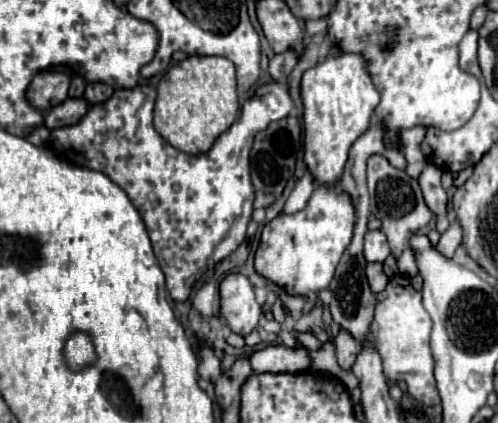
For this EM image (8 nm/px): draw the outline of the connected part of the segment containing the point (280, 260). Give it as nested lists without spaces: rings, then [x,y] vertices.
[[[319,186],[311,194],[307,208],[295,214],[279,214],[265,224],[255,254],[255,270],[289,294],[307,296],[319,292],[331,284],[335,266],[353,238],[355,222],[357,214],[351,196],[345,192],[337,194],[329,186]]]

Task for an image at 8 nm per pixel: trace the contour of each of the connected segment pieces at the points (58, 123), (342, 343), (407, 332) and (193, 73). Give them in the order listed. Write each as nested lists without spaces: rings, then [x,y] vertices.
[[[67,98],[65,102],[61,102],[45,114],[45,126],[49,130],[73,126],[75,122],[79,122],[79,118],[83,118],[83,114],[87,114],[87,110],[89,102],[85,98]]]
[[[339,332],[339,336],[335,338],[335,346],[337,346],[337,362],[343,370],[351,370],[351,366],[355,364],[355,358],[359,356],[359,346],[357,342],[347,334],[347,332]]]
[[[393,276],[383,292],[377,294],[375,320],[371,324],[371,344],[381,356],[383,374],[391,380],[405,380],[407,392],[423,406],[439,404],[439,392],[433,378],[433,356],[429,350],[431,318],[423,310],[421,292],[413,290],[407,276]]]
[[[189,56],[175,64],[157,86],[155,130],[185,154],[207,152],[213,142],[237,118],[239,98],[235,90],[235,66],[221,56]]]

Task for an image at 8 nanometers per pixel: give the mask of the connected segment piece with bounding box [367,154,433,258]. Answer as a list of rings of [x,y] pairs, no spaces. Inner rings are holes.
[[[375,154],[367,160],[367,182],[369,182],[369,194],[379,194],[377,188],[381,184],[381,204],[371,204],[371,214],[381,220],[381,232],[387,236],[391,254],[399,258],[401,252],[409,246],[413,234],[425,228],[431,222],[433,214],[431,210],[427,210],[419,182],[407,176],[403,170],[391,166],[383,156]]]

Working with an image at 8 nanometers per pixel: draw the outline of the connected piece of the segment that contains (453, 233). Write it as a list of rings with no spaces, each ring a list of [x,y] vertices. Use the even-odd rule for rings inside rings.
[[[453,222],[449,226],[449,230],[445,234],[441,234],[441,240],[437,244],[439,254],[443,254],[445,258],[453,258],[455,250],[461,246],[461,226],[457,222]]]

